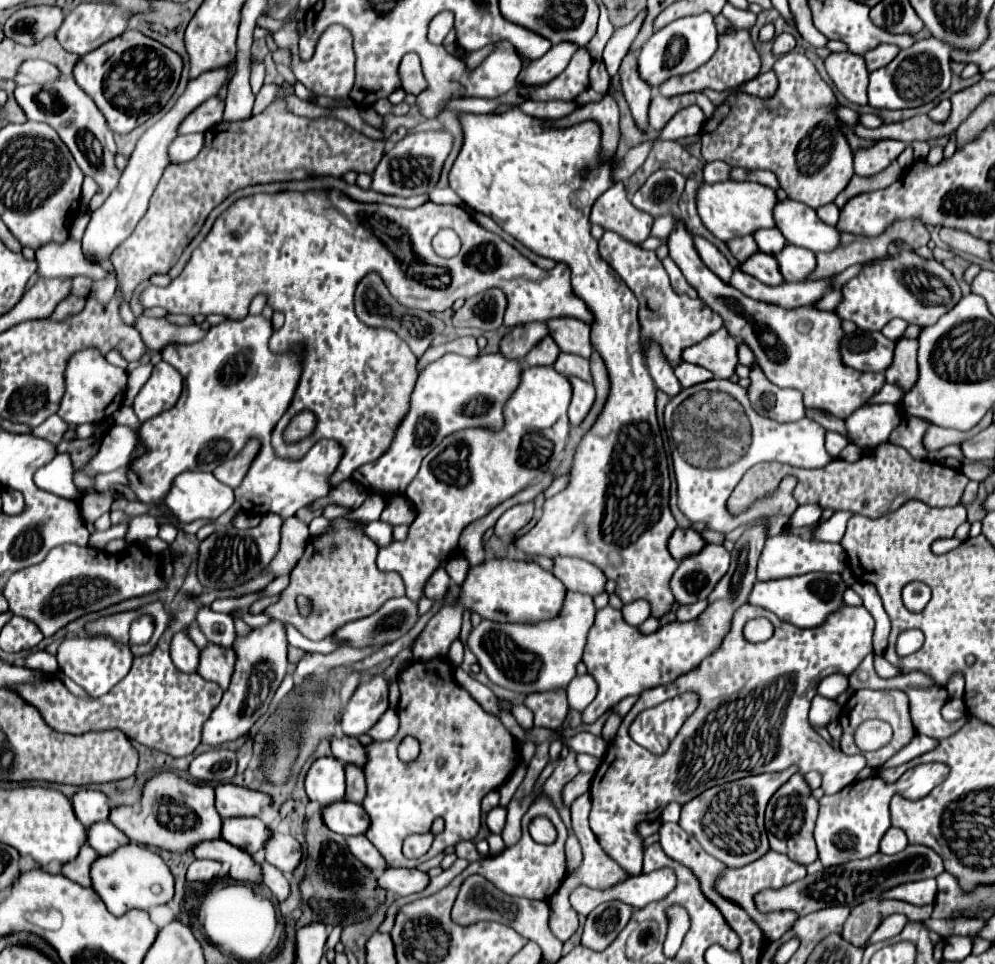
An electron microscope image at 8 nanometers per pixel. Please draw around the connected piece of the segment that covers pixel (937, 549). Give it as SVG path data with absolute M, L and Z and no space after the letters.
M957 538L939 539L932 544L931 549L933 553L941 555L955 549L960 543L962 543L962 541Z

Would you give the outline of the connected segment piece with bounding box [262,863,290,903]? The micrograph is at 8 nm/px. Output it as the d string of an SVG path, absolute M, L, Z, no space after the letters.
M264 863L262 865L262 877L264 877L266 887L278 897L280 903L288 899L288 895L290 895L290 883L288 883L288 879L286 879L284 873L280 873L276 867Z

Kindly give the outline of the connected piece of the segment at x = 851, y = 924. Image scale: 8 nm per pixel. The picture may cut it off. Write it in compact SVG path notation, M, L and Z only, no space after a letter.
M874 899L874 901L860 903L852 909L852 913L844 925L842 937L846 941L862 947L868 941L868 937L872 935L872 931L882 923L882 919L892 913L902 913L910 921L924 921L932 915L932 905L916 907L906 901L896 901L896 899Z

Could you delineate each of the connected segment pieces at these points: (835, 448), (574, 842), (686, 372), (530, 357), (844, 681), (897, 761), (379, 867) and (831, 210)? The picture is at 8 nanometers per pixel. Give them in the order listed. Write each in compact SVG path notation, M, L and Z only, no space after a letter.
M828 431L826 433L826 451L832 455L832 457L838 457L840 451L848 445L848 441L840 435L840 433L834 433L834 431Z
M574 835L568 837L566 841L566 861L568 861L568 873L572 869L576 869L582 861L582 853L580 853L580 845L578 845L578 839Z
M680 361L674 367L674 373L676 373L676 377L678 377L678 381L680 381L682 387L692 387L696 383L702 383L702 381L708 381L708 379L714 377L708 369L696 367L694 363L688 363L688 361Z
M546 337L538 347L534 347L526 357L526 365L554 365L560 355L560 347L556 347L556 341L552 337Z
M828 675L826 679L822 679L822 683L818 685L818 693L822 697L828 699L836 699L840 693L844 693L848 687L848 677L846 675Z
M918 733L918 735L908 743L908 747L904 747L904 751L900 751L898 755L894 755L894 757L890 759L890 763L884 765L884 767L902 765L902 763L906 763L906 761L910 761L910 759L914 759L914 757L918 757L918 755L924 755L924 753L936 749L936 747L938 747L938 739L926 737L926 735L920 735L920 733Z
M348 837L348 847L364 865L372 867L376 875L382 875L388 869L388 863L384 863L380 851L376 851L376 847L372 847L366 837Z
M828 203L828 205L820 207L816 213L818 213L818 217L820 217L824 223L828 223L828 225L836 225L836 223L838 223L838 207L836 207L834 203Z

